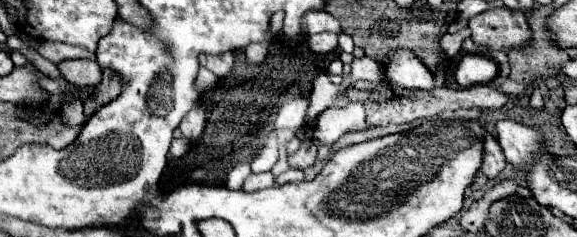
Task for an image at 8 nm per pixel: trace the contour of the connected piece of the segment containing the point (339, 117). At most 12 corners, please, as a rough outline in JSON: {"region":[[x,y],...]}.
{"region":[[360,103],[326,109],[314,123],[314,135],[328,145],[346,131],[368,129]]}

